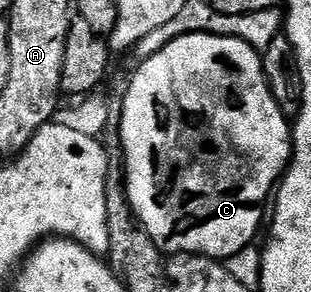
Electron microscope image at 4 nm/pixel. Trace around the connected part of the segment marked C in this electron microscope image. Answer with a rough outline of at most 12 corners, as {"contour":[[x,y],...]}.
{"contour":[[185,34],[129,79],[126,195],[163,255],[263,229],[292,126],[262,55]]}

